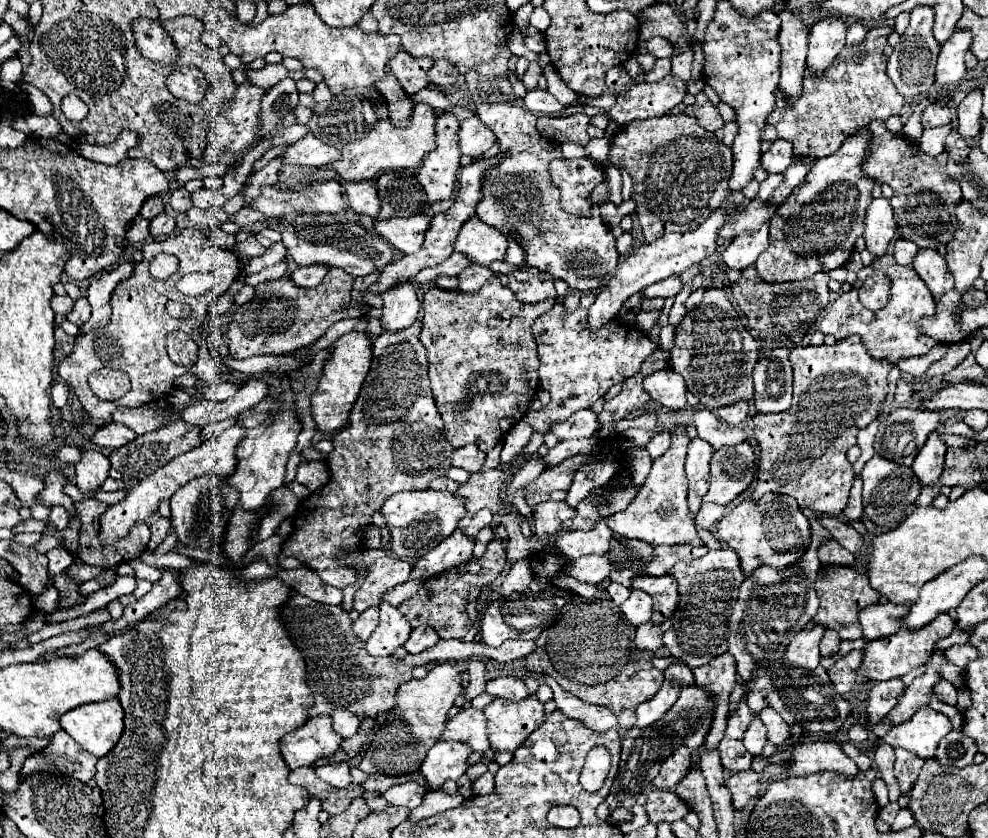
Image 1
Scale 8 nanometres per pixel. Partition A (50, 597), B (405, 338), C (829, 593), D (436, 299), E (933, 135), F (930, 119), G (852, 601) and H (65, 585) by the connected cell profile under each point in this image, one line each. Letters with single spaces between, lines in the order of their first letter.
A
B
C G
D
E
F
H

